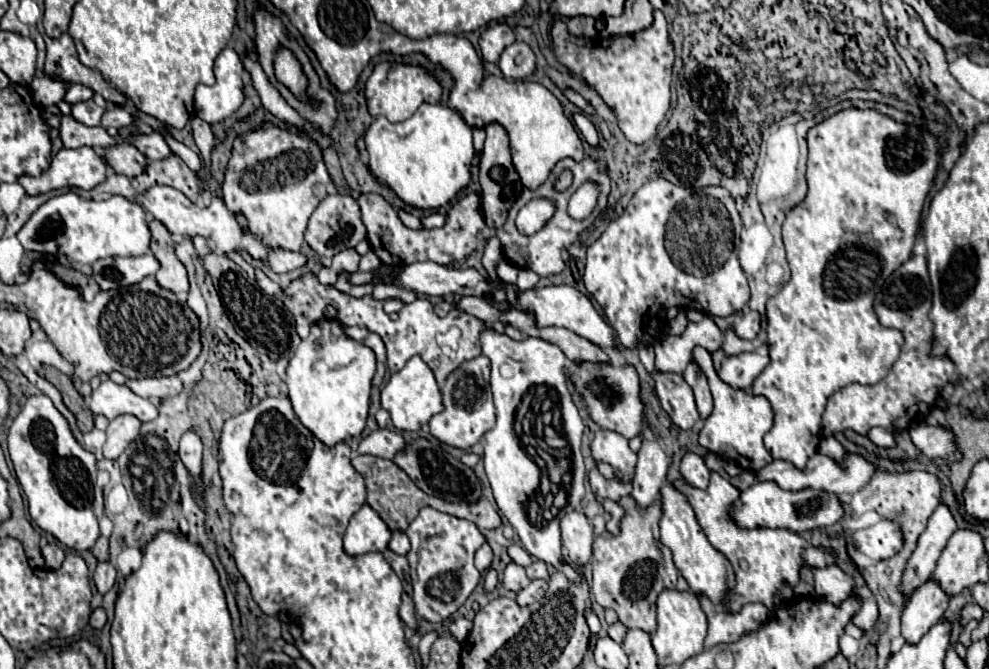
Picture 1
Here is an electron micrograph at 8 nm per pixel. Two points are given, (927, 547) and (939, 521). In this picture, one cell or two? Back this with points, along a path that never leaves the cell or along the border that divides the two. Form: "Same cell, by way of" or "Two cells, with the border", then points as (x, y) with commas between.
Same cell, by way of (933, 534)

